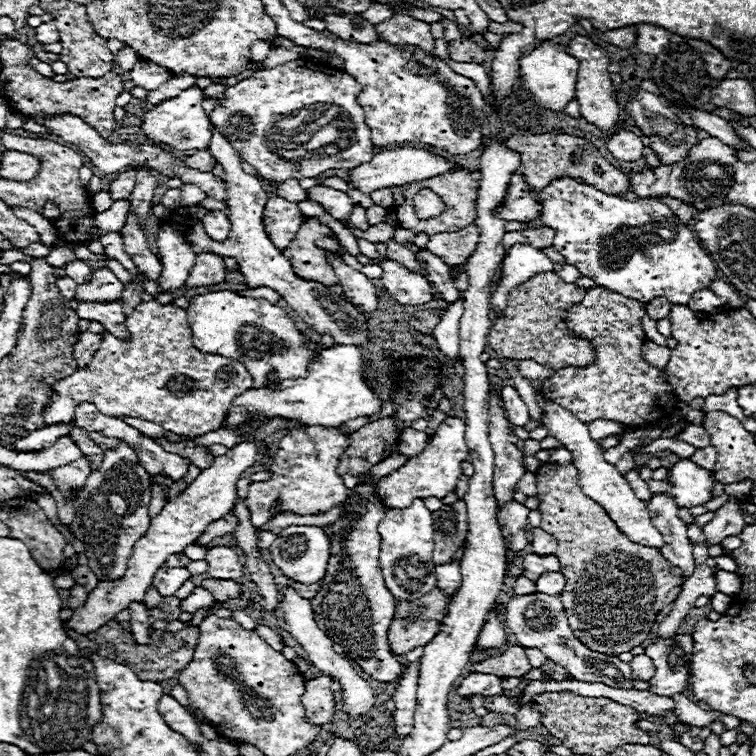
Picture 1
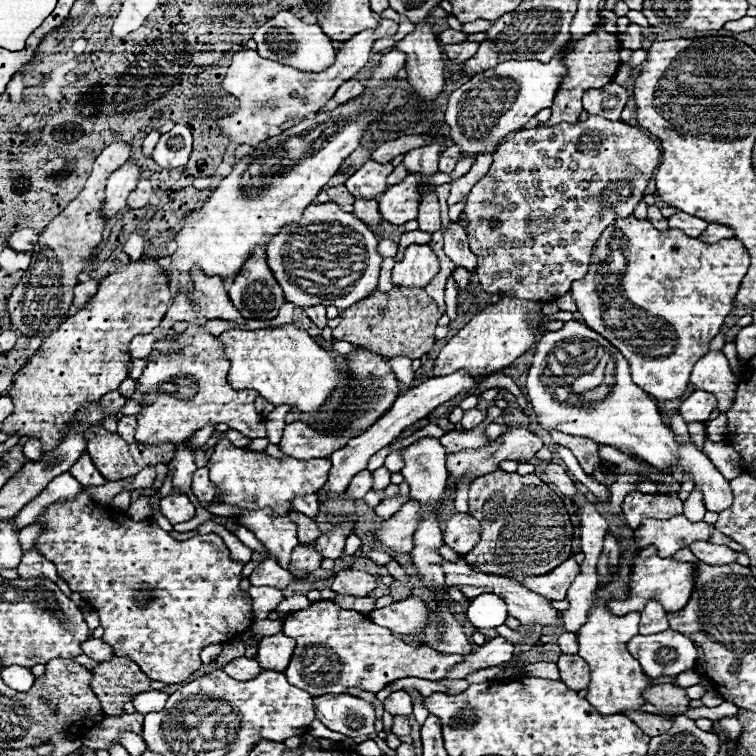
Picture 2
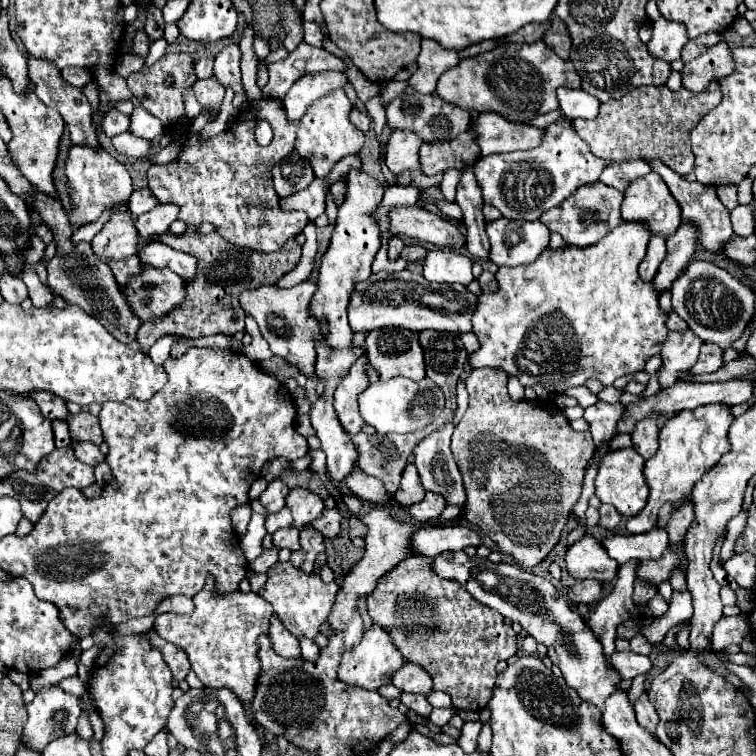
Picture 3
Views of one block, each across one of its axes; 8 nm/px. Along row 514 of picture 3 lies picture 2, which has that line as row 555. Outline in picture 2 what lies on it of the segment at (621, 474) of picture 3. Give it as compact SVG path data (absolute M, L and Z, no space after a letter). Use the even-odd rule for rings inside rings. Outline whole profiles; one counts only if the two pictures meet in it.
M624 552L622 562L618 566L618 574L614 576L612 584L606 584L604 588L596 590L596 604L590 610L588 622L580 628L578 632L578 656L582 656L590 664L590 684L588 684L588 694L586 700L594 704L602 716L612 716L612 714L624 714L626 710L636 710L644 712L642 706L646 700L642 700L642 692L656 680L650 680L640 668L640 664L626 652L626 640L638 634L638 622L640 614L632 612L626 616L612 616L606 608L608 600L612 598L626 598L628 592L628 576L630 576L630 564L636 552Z

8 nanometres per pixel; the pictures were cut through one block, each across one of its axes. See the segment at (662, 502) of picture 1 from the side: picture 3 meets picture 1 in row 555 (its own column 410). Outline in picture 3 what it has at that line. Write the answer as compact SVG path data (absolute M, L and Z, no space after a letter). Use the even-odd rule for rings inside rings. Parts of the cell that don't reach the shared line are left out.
M406 662L392 678L392 684L398 686L404 692L414 692L414 694L428 694L432 690L432 676L428 674L426 668L420 664L410 664Z

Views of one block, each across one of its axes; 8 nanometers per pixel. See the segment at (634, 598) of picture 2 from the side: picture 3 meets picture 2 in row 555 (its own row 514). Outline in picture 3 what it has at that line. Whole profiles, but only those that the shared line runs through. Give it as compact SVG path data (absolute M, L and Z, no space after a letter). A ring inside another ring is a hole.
M724 402L682 410L666 420L666 424L658 432L660 448L644 464L644 476L650 486L648 504L626 524L626 528L632 534L654 530L658 520L658 510L662 508L664 502L674 502L676 506L680 506L682 498L690 498L690 488L694 486L694 482L700 480L710 468L714 468L714 464L718 464L718 460L730 450L728 428L732 420L734 420L732 406Z

